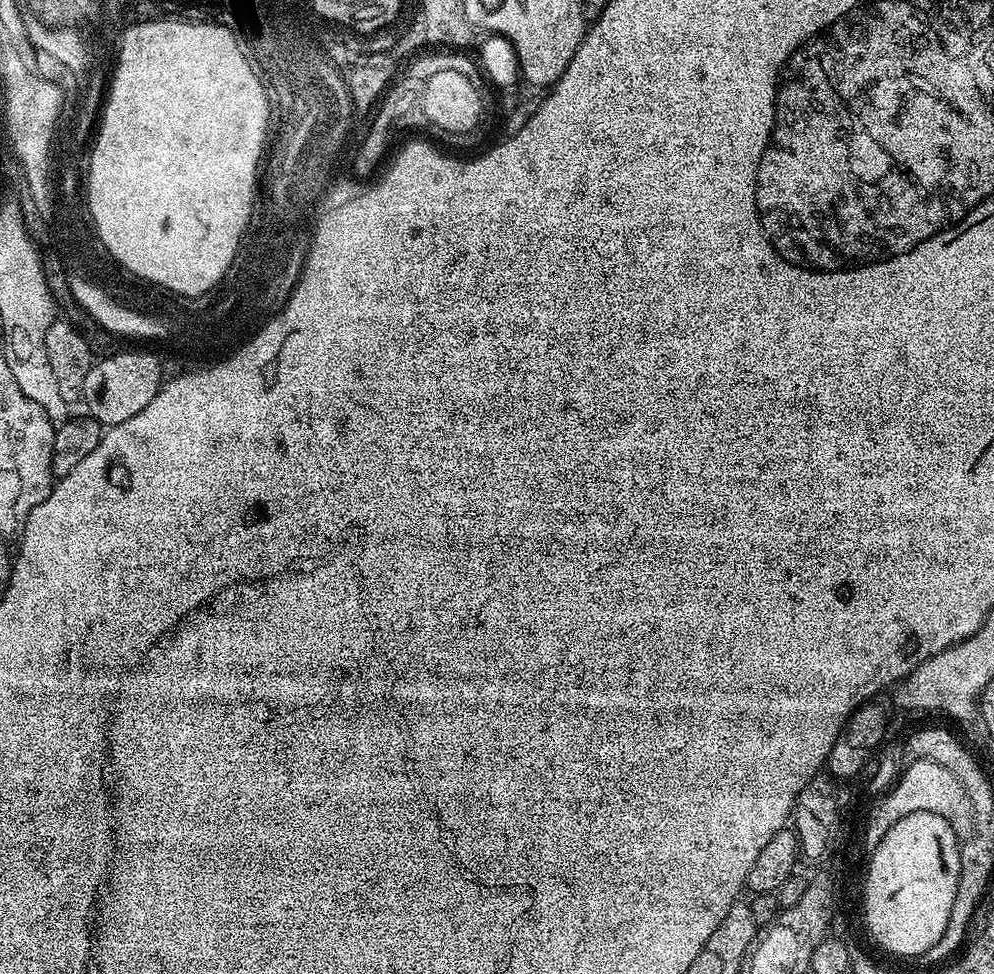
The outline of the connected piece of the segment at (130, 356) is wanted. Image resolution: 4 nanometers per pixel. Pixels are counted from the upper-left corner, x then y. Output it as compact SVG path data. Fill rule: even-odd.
M120 352L117 356L97 359L90 374L86 374L83 403L88 403L87 415L92 416L101 426L111 426L134 418L138 410L146 410L152 399L160 394L161 361L148 352Z

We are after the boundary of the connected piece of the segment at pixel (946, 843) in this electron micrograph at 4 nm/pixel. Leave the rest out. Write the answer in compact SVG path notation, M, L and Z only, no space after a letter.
M915 812L914 814L906 814L906 818L902 818L898 822L894 822L894 826L890 826L890 830L886 830L886 834L880 839L875 849L873 849L866 860L866 875L862 880L862 911L863 923L868 923L868 932L881 944L885 953L894 950L900 952L925 952L930 950L930 946L934 946L934 942L938 942L938 938L942 938L942 934L946 930L946 922L950 918L950 910L954 906L954 898L958 890L958 882L960 881L960 847L957 844L957 837L954 830L948 825L938 814L930 814L929 812Z

